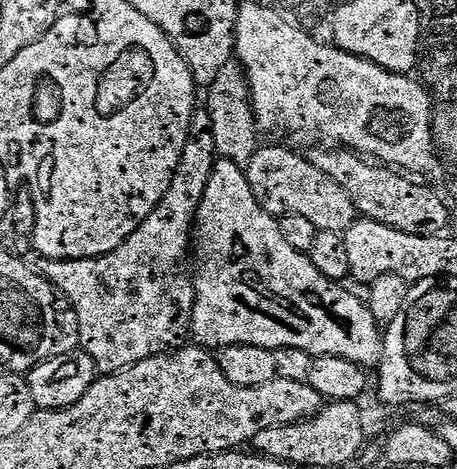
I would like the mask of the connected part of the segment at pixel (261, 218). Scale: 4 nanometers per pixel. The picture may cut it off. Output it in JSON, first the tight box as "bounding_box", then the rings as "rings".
{"bounding_box":[190,157,383,368],"rings":[[[221,157],[215,162],[212,168],[212,176],[208,176],[208,188],[204,188],[204,200],[200,200],[196,229],[192,238],[196,243],[196,265],[192,270],[194,275],[194,311],[192,312],[190,329],[193,341],[197,345],[203,348],[255,346],[256,348],[268,348],[273,351],[280,348],[304,348],[304,352],[315,356],[327,354],[328,356],[347,358],[363,368],[377,367],[378,363],[382,361],[383,335],[380,333],[380,328],[372,316],[369,305],[363,299],[361,302],[352,291],[345,290],[347,287],[343,283],[328,280],[328,276],[320,276],[320,272],[316,272],[312,260],[307,255],[296,252],[296,248],[292,248],[292,244],[288,244],[288,240],[284,240],[284,232],[280,232],[278,227],[278,218],[273,214],[269,214],[258,203],[246,179],[246,171],[241,165]]]}

